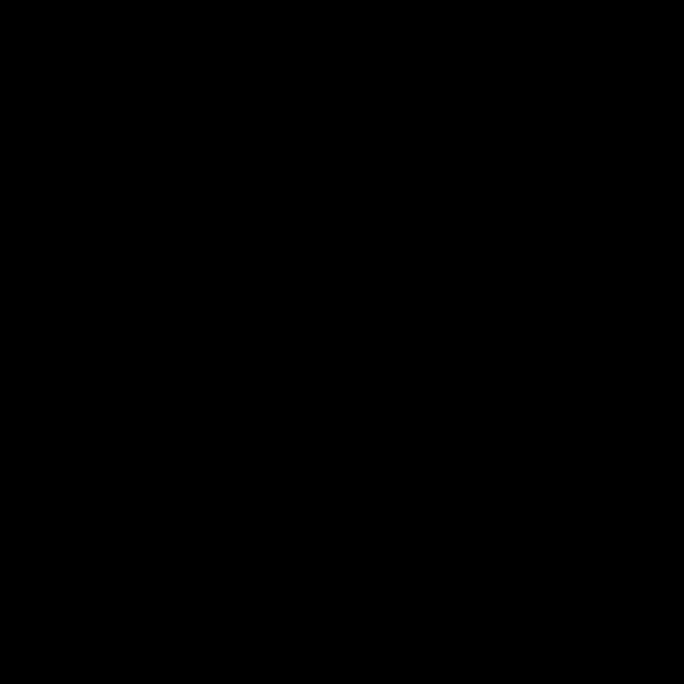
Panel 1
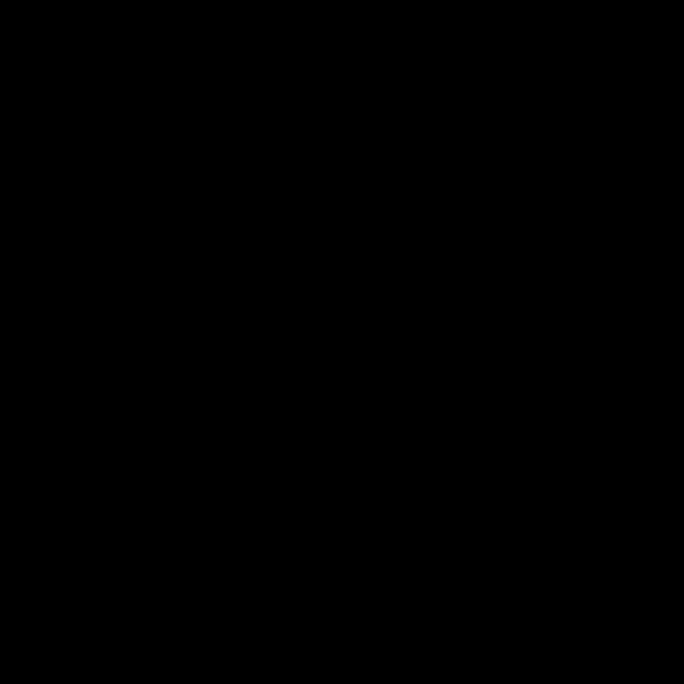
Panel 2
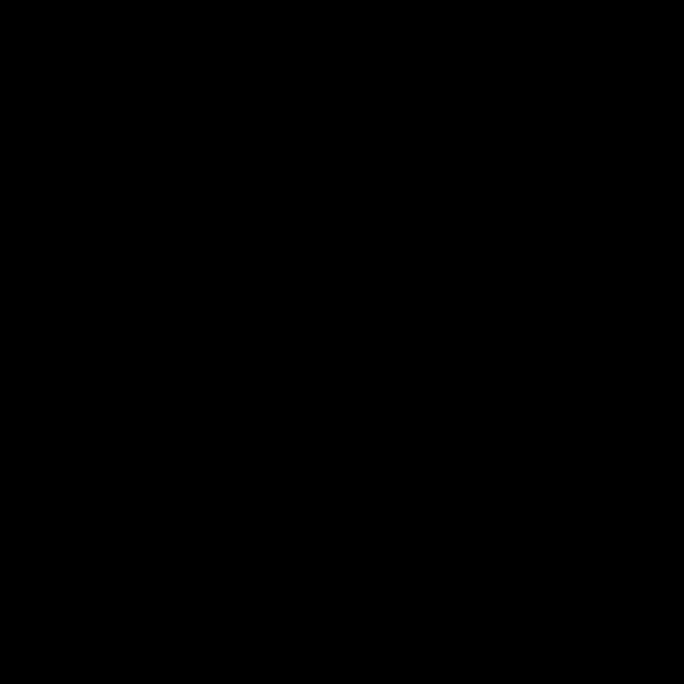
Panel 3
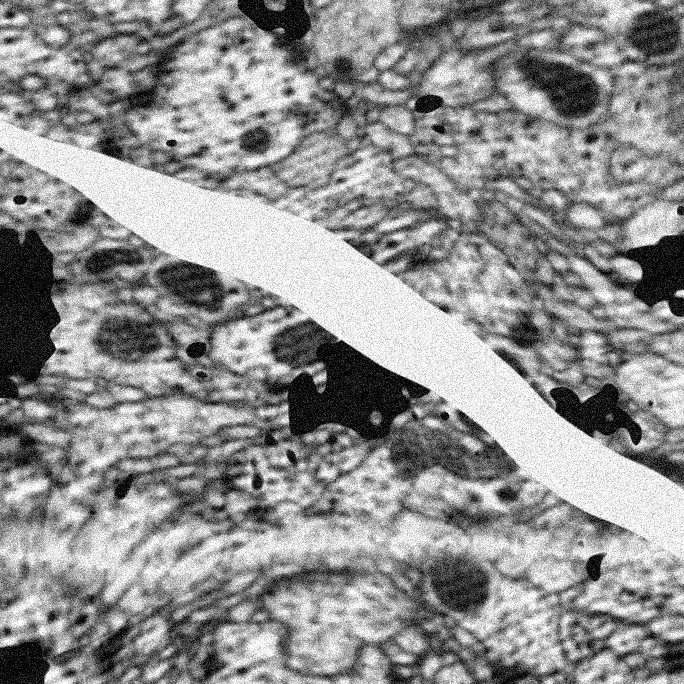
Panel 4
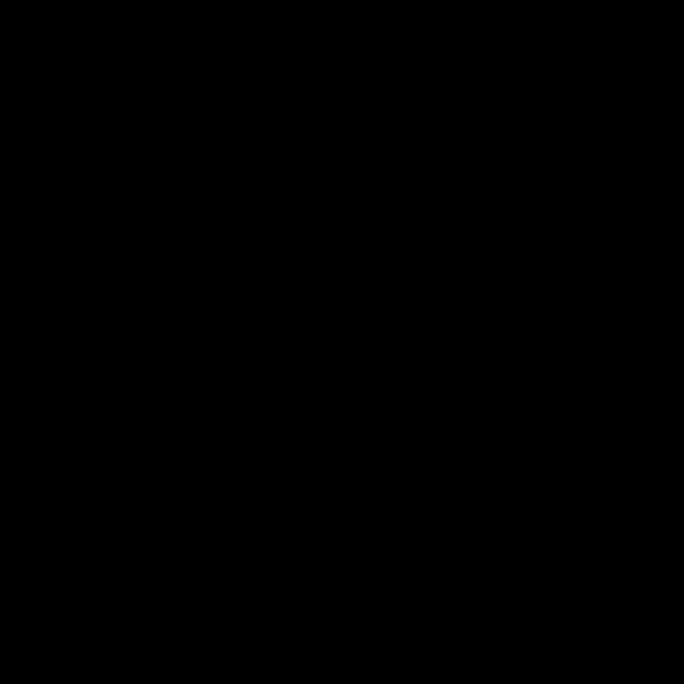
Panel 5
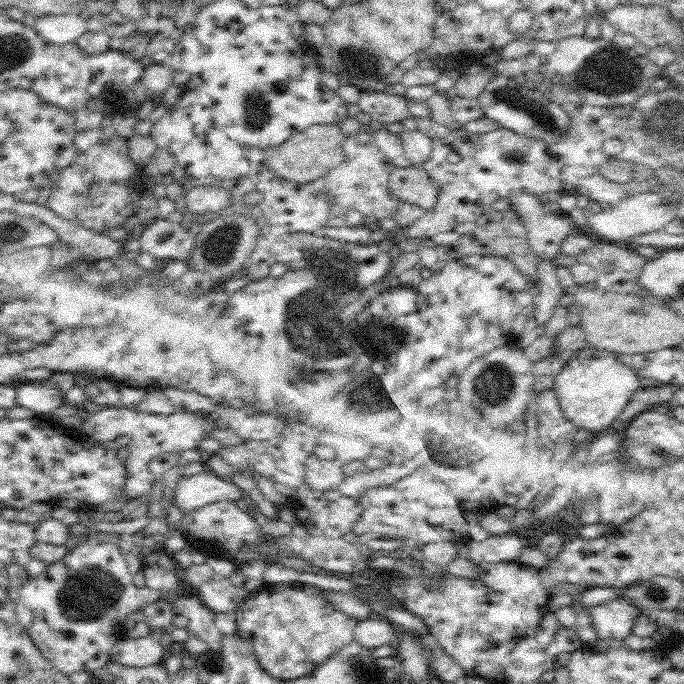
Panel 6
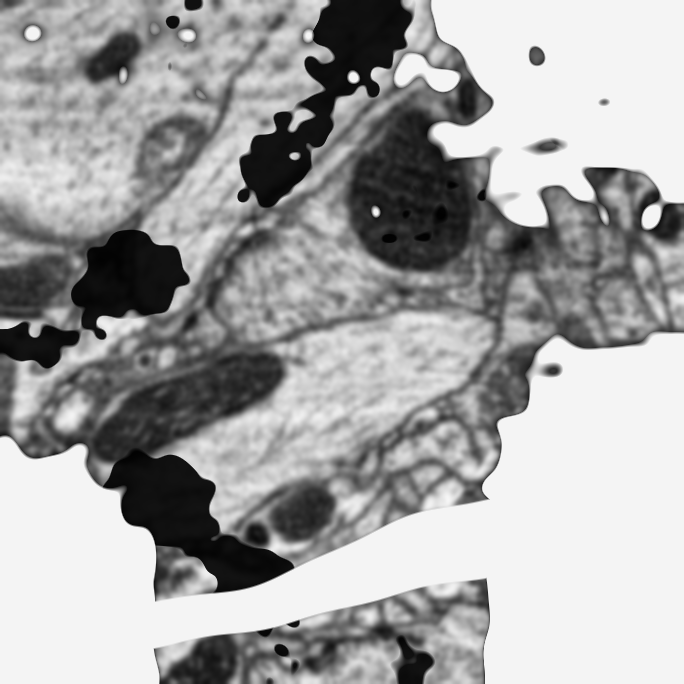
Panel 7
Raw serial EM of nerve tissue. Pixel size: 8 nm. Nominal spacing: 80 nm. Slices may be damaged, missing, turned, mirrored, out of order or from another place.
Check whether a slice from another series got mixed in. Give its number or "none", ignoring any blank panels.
7

